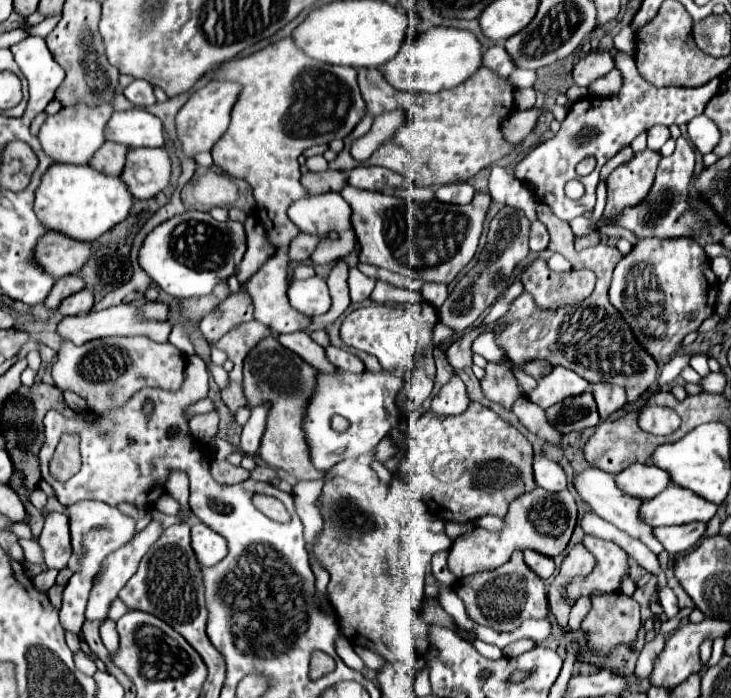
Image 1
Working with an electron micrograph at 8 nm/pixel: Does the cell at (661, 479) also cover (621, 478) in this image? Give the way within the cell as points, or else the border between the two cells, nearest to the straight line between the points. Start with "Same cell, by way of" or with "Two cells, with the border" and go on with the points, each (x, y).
Same cell, by way of (641, 477)

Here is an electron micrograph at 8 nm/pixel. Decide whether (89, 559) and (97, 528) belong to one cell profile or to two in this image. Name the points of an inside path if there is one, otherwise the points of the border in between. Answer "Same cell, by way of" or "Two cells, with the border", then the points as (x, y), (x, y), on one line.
Same cell, by way of (97, 544)

